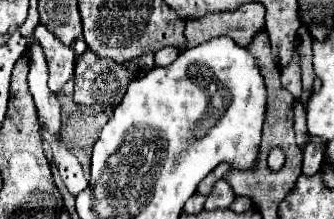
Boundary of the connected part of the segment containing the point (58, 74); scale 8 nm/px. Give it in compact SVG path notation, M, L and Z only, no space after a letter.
M42 24L36 26L34 30L34 38L40 42L46 62L48 62L48 88L52 92L60 92L62 86L72 78L74 74L74 50L70 46L62 46L62 42L58 42Z

